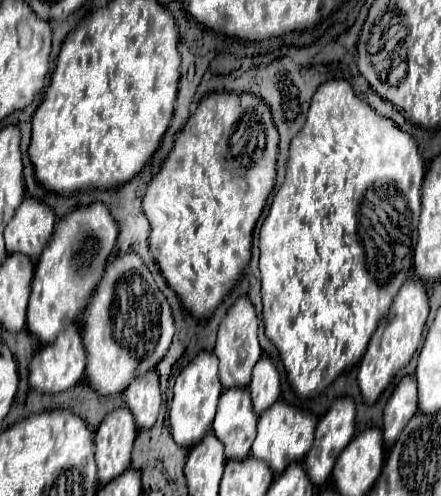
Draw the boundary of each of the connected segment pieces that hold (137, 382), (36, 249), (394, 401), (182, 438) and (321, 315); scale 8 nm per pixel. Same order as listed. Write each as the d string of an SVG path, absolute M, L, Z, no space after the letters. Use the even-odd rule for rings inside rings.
M149 370L141 378L135 378L125 390L125 404L133 412L139 428L151 428L163 404L159 392L159 374Z
M25 196L5 228L7 252L21 252L31 260L37 260L53 234L53 226L55 212L41 200Z
M415 376L401 378L383 410L383 438L387 446L393 446L405 424L417 412L417 380Z
M201 350L177 376L175 388L173 388L173 402L169 408L169 426L175 442L179 446L187 444L185 448L191 448L199 442L207 432L211 432L211 422L215 418L215 408L219 394L223 392L223 386L217 378L217 356L213 352Z
M345 78L327 80L313 94L313 102L309 106L307 122L303 130L293 136L289 146L287 160L287 176L277 196L271 202L269 214L259 230L259 270L261 270L261 296L263 296L263 320L265 334L277 346L279 356L287 368L287 376L291 386L301 396L313 396L327 388L345 368L351 368L365 354L367 342L375 332L379 320L387 314L399 286L407 278L413 266L413 248L417 242L417 220L419 220L419 204L421 204L421 184L425 176L425 162L419 154L417 140L401 130L391 118L379 116L367 102L363 102L351 88Z

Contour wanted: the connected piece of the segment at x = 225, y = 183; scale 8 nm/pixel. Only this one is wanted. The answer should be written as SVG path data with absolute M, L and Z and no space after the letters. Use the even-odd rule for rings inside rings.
M211 92L205 98L201 98L197 110L189 116L189 122L177 132L173 150L169 152L167 160L161 166L161 172L157 172L153 176L153 180L149 182L147 190L145 190L145 198L143 198L143 212L147 216L147 220L151 222L151 236L149 236L149 244L151 244L151 254L157 260L167 284L173 288L173 292L181 298L185 310L189 310L193 316L197 318L209 318L213 314L213 310L217 308L217 304L223 300L223 296L233 288L233 284L237 282L237 278L241 276L243 268L247 266L249 258L251 258L251 240L253 240L253 228L265 208L267 196L273 190L275 184L275 174L277 174L277 144L279 144L279 134L277 128L273 126L273 118L269 114L269 106L265 106L265 102L261 102L261 98L257 98L255 94L237 94L237 92Z

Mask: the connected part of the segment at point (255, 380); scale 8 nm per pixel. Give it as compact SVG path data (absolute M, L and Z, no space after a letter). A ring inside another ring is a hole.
M263 354L257 366L253 368L249 390L251 390L253 408L257 414L261 414L265 408L269 408L279 398L279 392L281 392L279 372L267 354Z

